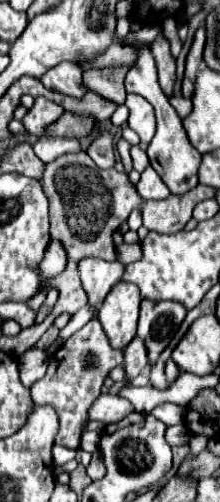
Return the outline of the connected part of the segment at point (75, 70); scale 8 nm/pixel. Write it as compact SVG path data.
M65 61L65 63L59 63L55 69L49 69L41 77L41 81L51 91L57 91L57 93L81 99L87 93L81 75L83 75L83 69L79 65Z

